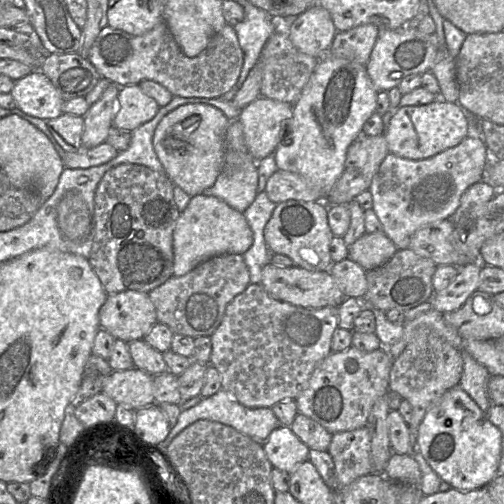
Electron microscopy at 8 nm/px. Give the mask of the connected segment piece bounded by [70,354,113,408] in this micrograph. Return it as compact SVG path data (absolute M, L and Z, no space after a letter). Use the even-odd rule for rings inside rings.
M91 354L85 363L80 387L70 403L70 408L75 408L93 395L102 392L112 371L108 360Z

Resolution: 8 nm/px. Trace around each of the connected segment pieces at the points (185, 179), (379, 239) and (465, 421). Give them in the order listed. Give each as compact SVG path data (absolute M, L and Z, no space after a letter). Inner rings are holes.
M184 104L169 112L153 135L154 151L166 176L189 196L200 195L215 183L224 169L225 136L230 120L217 108L202 104Z
M365 233L348 247L348 258L364 270L373 270L386 264L398 251L384 233Z
M460 385L429 408L417 431L417 451L444 482L460 491L485 487L499 474L501 447L500 429Z

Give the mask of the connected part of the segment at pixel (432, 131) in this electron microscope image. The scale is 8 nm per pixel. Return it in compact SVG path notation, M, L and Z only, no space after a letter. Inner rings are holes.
M441 98L421 106L399 107L384 132L390 154L424 160L459 145L470 135L470 122L457 103Z

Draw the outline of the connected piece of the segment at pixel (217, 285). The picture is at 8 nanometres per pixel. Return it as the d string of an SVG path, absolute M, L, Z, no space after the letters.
M225 254L212 257L181 277L171 277L148 293L156 309L157 321L169 327L174 334L211 337L219 327L227 305L250 284L250 273L241 254Z

